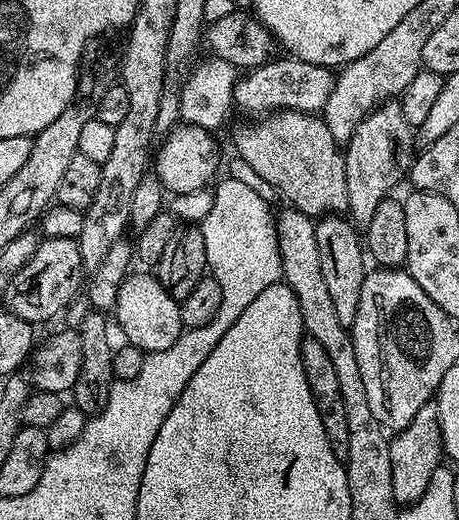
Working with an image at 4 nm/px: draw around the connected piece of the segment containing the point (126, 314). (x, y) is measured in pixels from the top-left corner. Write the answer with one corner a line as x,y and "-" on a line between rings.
130,273
123,281
115,308
117,323
121,326
122,333
129,338
126,340
141,351
152,353
171,349
183,330
180,302
173,299
167,289
163,289
156,274
145,274
149,275

